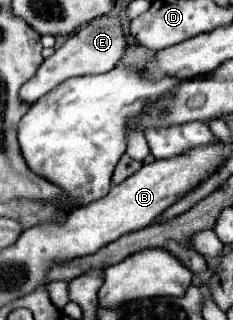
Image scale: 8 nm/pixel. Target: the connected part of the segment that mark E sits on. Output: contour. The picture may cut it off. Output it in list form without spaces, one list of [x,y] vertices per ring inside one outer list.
[[[118,16],[94,18],[88,26],[82,26],[78,32],[74,32],[62,48],[58,48],[50,58],[44,60],[44,64],[40,66],[36,76],[30,82],[26,82],[26,86],[22,86],[22,90],[20,90],[22,100],[36,102],[38,98],[42,98],[44,94],[48,94],[52,88],[56,88],[58,84],[62,84],[68,78],[102,74],[102,72],[112,70],[124,56],[126,46],[128,46],[126,36],[124,36]]]

